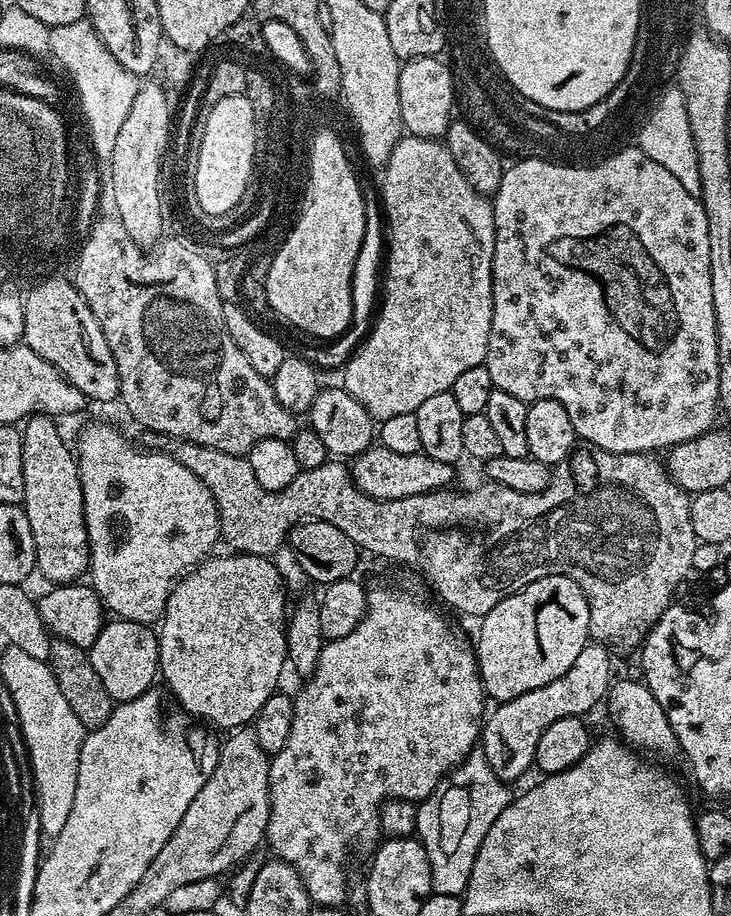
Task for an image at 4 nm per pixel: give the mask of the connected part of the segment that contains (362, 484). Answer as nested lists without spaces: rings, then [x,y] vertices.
[[[379,446],[367,448],[363,454],[351,461],[352,481],[370,498],[375,500],[393,500],[394,498],[410,498],[414,494],[444,490],[452,480],[453,465],[437,462],[418,451],[414,454],[394,454],[394,450],[386,450]]]

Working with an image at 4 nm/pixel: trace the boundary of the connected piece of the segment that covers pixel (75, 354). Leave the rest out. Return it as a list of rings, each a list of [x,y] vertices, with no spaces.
[[[56,276],[40,280],[23,301],[23,343],[34,350],[34,354],[46,358],[46,362],[50,362],[50,366],[59,370],[71,384],[78,386],[89,401],[115,401],[120,394],[118,362],[114,362],[114,354],[110,354],[110,346],[106,346],[106,334],[102,334],[98,318],[94,318],[75,283],[71,279],[59,280]]]

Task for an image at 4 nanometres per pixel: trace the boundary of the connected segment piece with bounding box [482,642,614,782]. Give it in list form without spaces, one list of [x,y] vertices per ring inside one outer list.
[[[589,642],[562,678],[554,678],[554,682],[538,690],[518,694],[518,698],[510,698],[505,704],[496,704],[493,712],[491,709],[487,713],[482,725],[482,751],[486,762],[490,762],[490,770],[494,770],[500,780],[513,782],[528,767],[531,769],[535,765],[538,738],[542,738],[542,730],[546,730],[550,722],[558,722],[558,718],[567,716],[587,717],[587,712],[607,697],[614,680],[608,652],[605,645]]]

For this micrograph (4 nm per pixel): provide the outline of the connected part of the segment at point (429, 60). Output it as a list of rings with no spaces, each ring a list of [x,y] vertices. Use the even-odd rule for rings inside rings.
[[[423,56],[401,63],[398,78],[398,106],[402,106],[402,122],[409,136],[434,140],[445,135],[454,119],[456,91],[452,85],[452,69],[440,56]]]

